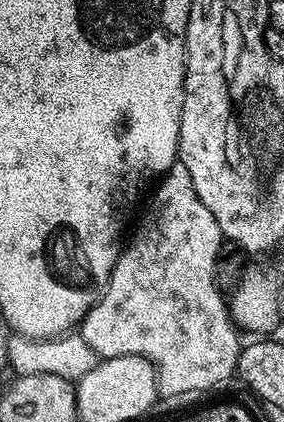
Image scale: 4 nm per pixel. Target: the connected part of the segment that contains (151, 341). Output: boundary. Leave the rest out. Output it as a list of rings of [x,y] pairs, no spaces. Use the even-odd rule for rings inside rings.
[[[180,162],[169,169],[167,175],[156,185],[157,193],[153,196],[154,208],[141,220],[141,225],[137,228],[137,233],[133,237],[128,237],[127,243],[121,249],[121,257],[115,264],[115,270],[109,277],[105,288],[105,296],[98,295],[89,313],[79,325],[79,335],[87,342],[98,357],[108,358],[110,356],[146,356],[157,369],[157,391],[162,397],[165,396],[185,396],[188,392],[205,392],[208,388],[213,388],[216,384],[221,384],[230,375],[236,373],[237,360],[241,357],[243,340],[240,340],[239,329],[233,323],[230,305],[221,297],[221,292],[217,289],[217,255],[221,252],[223,237],[219,230],[219,222],[215,222],[215,214],[203,206],[199,194],[195,192],[195,182],[191,182],[191,174],[187,166]]]

